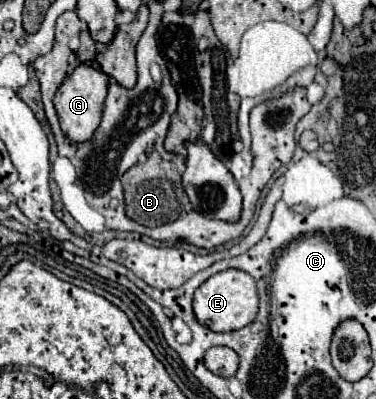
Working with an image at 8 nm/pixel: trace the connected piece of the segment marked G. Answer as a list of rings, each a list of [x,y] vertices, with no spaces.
[[[80,63],[72,75],[66,77],[66,81],[60,85],[54,97],[54,107],[60,117],[60,127],[62,131],[76,143],[88,141],[96,127],[100,125],[102,117],[102,107],[106,99],[106,89],[108,89],[108,75],[90,67],[88,63]]]

